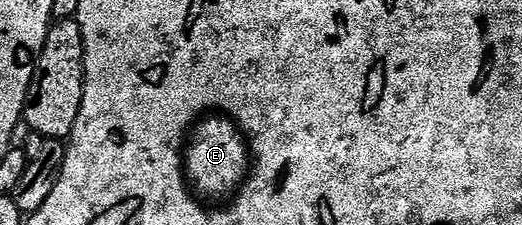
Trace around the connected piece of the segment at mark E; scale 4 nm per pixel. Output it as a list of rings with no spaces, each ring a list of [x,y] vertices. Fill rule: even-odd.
[[[221,114],[199,119],[184,148],[184,171],[195,197],[206,202],[222,202],[233,197],[248,175],[248,145],[238,125]]]

